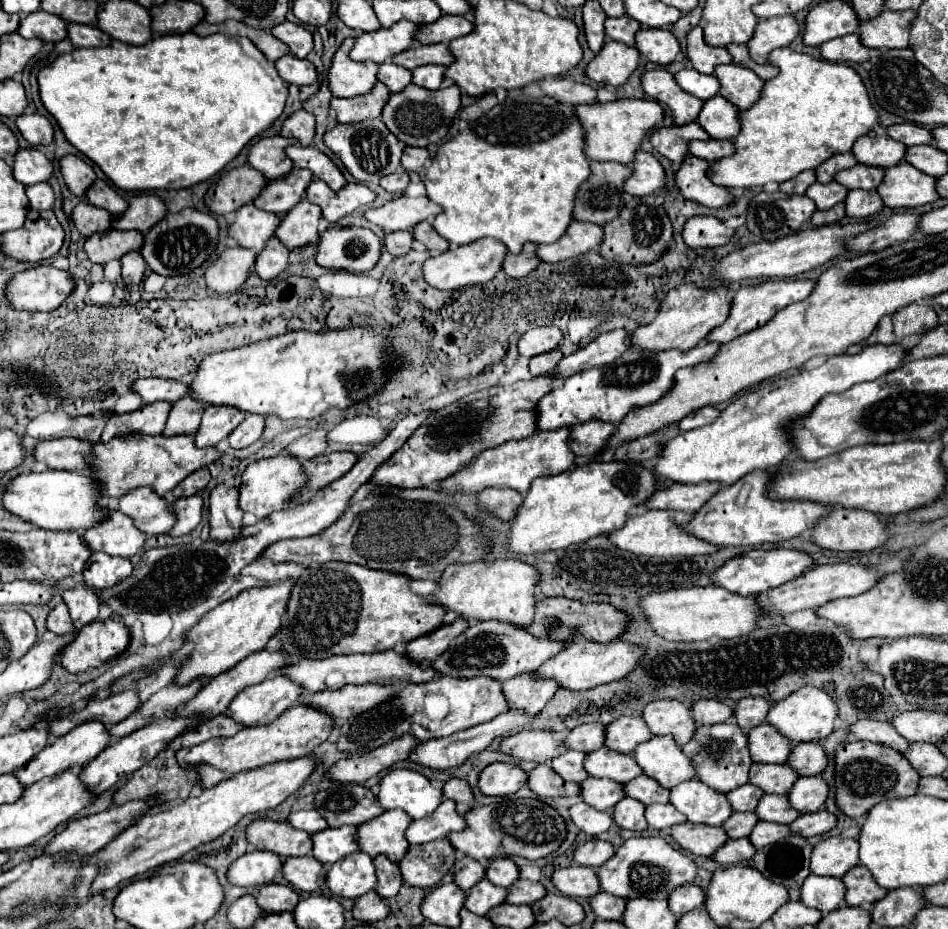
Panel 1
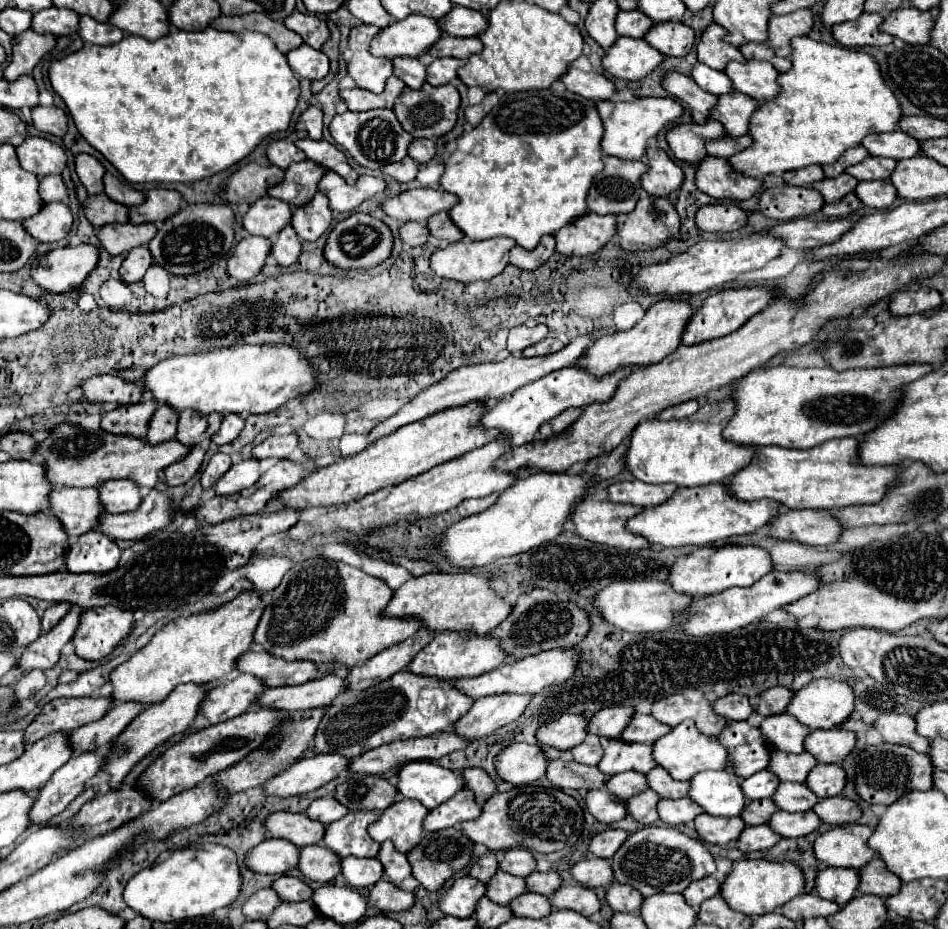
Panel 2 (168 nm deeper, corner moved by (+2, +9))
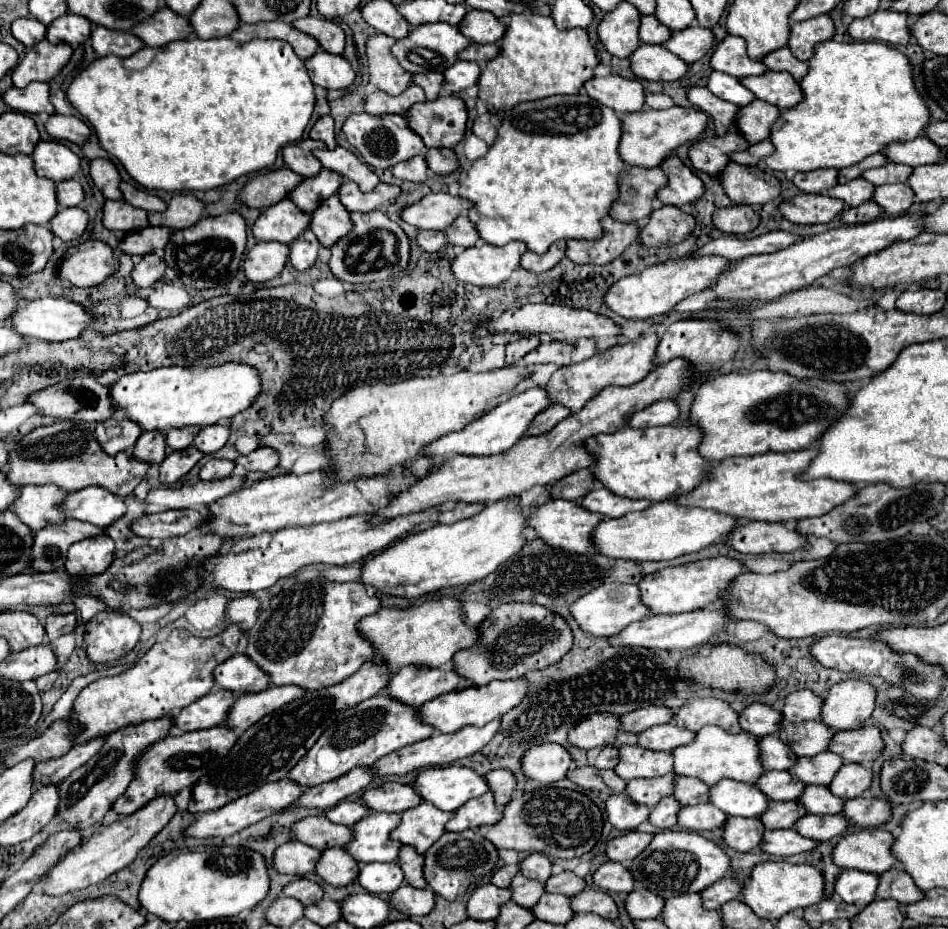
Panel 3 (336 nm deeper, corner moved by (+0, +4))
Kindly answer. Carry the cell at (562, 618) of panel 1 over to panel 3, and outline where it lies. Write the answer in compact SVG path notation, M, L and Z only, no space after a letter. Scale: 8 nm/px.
M505 603L487 615L479 627L479 641L459 651L453 667L479 687L493 679L517 679L533 669L545 669L569 653L571 647L573 631L561 615L537 603Z

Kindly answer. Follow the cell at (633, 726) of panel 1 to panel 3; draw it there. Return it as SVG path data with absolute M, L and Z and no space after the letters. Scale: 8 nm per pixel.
M665 723L649 727L643 733L639 733L639 745L653 751L673 751L675 747L691 743L693 737L695 737L693 731L673 727L673 723Z

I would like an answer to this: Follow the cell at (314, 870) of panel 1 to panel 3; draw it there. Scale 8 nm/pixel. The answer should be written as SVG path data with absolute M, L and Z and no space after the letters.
M331 847L325 849L321 853L321 859L317 861L315 873L329 885L333 887L343 887L347 883L351 883L357 873L359 873L359 865L357 861L345 853L341 847Z

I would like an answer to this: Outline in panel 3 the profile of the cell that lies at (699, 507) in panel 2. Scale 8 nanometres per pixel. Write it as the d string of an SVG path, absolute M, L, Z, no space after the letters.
M669 499L653 503L645 511L623 515L621 519L601 521L593 533L593 541L599 547L599 553L613 559L669 561L721 543L733 527L737 527L737 519L729 519L729 515L717 515L717 511L705 511L701 507L677 507L675 499Z

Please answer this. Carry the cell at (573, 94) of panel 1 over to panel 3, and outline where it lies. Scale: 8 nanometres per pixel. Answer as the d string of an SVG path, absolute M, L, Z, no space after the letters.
M611 75L605 79L593 77L583 87L591 99L605 103L605 107L621 115L643 109L643 85L639 81Z

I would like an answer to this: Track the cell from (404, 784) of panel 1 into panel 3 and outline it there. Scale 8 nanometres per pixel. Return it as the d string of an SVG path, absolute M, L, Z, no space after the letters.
M461 765L429 767L415 777L413 787L423 801L433 803L441 811L455 811L469 799L489 791L483 775Z

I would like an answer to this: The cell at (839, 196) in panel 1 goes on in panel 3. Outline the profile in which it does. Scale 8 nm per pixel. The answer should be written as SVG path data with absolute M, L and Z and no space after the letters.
M857 177L853 181L849 181L847 185L835 185L827 191L829 197L841 199L847 207L857 207L863 201L869 201L873 195L873 185L869 181L865 181L863 177Z

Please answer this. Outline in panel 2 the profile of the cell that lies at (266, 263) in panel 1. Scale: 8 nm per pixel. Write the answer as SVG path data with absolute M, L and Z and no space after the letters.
M285 226L277 240L273 242L271 256L279 262L279 266L291 266L299 260L301 256L301 240L293 226Z

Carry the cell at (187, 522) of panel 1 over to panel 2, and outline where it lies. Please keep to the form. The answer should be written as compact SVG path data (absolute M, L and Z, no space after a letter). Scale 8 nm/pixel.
M151 490L141 506L123 514L101 514L97 520L97 532L103 532L121 540L141 540L161 528L165 528L173 516L169 514L171 500L159 490Z

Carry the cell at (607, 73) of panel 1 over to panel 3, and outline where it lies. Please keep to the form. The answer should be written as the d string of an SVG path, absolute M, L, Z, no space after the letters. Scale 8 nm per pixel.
M641 43L629 63L633 75L647 81L675 81L687 73L687 63L661 45Z

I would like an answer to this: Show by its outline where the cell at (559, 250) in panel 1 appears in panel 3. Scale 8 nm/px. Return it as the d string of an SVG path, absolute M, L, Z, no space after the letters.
M609 215L601 219L603 237L601 239L569 239L567 241L567 257L573 263L595 263L605 265L619 257L629 243L637 239L639 225L637 223L623 223L611 219Z

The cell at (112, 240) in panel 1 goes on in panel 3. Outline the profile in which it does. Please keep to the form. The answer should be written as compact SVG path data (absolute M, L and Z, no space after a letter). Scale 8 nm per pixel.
M145 227L141 231L133 231L125 235L119 243L119 249L127 255L143 257L147 253L161 251L167 245L171 233L173 231L169 227Z

